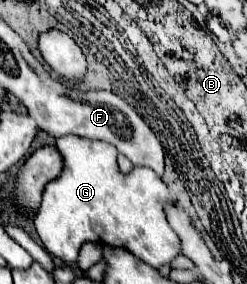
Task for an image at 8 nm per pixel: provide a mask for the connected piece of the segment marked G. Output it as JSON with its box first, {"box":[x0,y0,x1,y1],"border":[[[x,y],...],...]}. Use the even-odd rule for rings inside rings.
{"box":[34,136,182,268],"border":[[[62,136],[56,140],[56,150],[60,152],[64,166],[60,176],[46,184],[40,210],[34,218],[36,232],[48,254],[60,258],[68,266],[74,266],[80,246],[84,242],[94,242],[94,244],[100,242],[100,244],[124,248],[132,252],[136,258],[144,260],[146,264],[160,268],[162,264],[172,262],[182,252],[180,238],[166,220],[166,208],[174,202],[174,198],[154,170],[144,166],[134,166],[128,174],[122,174],[116,162],[116,154],[118,154],[116,148],[106,142],[100,142],[98,146],[94,146],[94,140],[90,138]]]}

